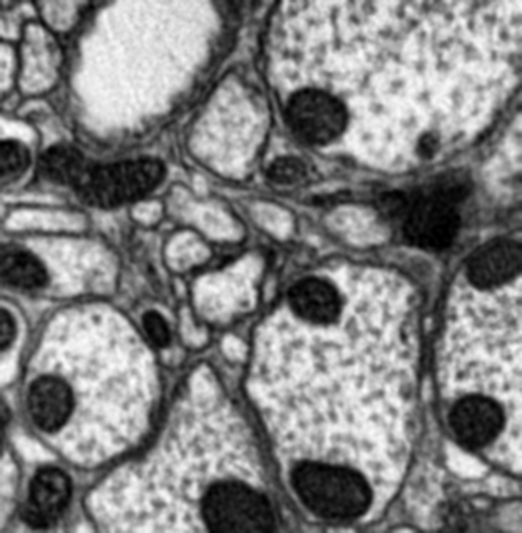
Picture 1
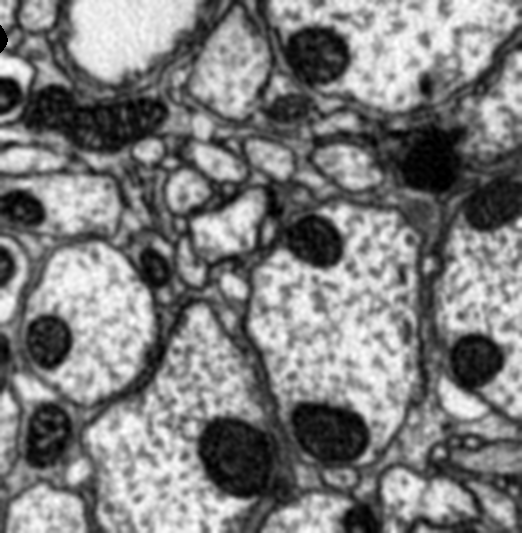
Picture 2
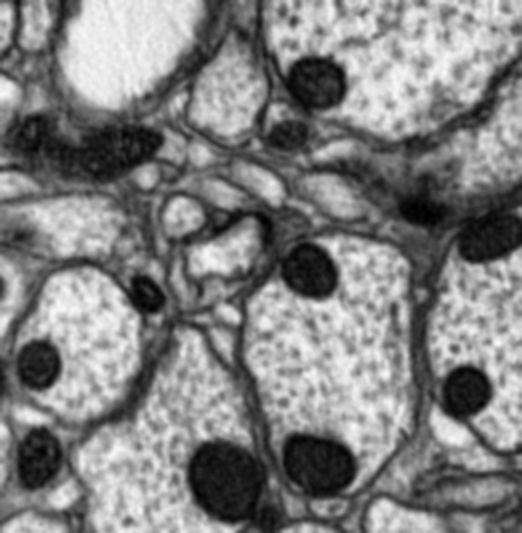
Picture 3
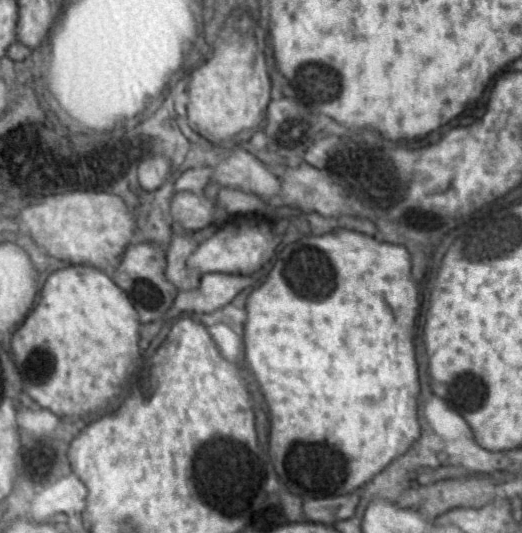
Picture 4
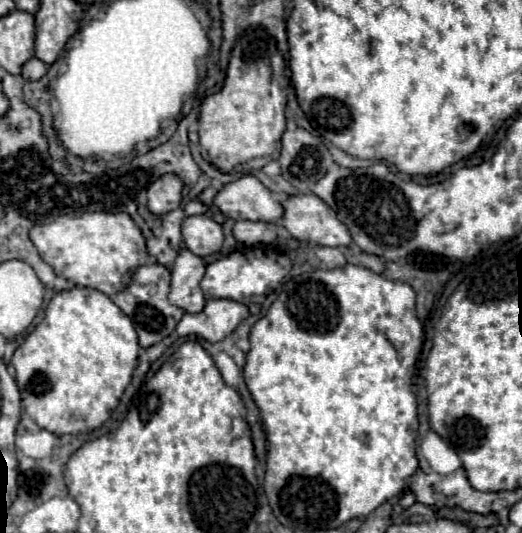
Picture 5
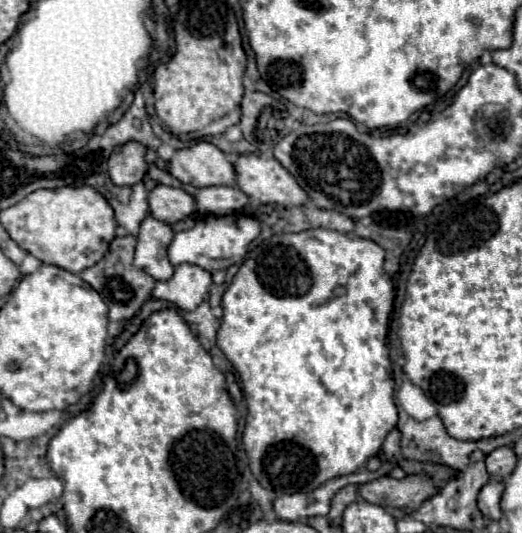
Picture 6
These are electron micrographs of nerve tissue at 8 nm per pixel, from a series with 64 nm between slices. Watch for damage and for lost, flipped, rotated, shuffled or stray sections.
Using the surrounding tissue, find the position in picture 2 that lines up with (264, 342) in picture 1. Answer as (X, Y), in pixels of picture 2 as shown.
(263, 282)

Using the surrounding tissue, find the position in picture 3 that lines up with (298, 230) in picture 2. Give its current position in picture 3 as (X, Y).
(292, 259)

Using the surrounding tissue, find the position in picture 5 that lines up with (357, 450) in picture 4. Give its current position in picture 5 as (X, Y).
(352, 485)

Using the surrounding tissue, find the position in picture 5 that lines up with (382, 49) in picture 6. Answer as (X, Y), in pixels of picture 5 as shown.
(428, 93)

